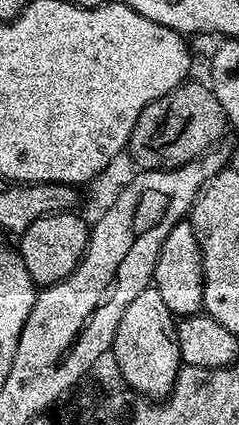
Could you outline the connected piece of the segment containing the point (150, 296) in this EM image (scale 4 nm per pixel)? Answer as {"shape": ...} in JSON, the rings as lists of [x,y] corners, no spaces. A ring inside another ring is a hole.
{"shape":[[[147,287],[139,293],[123,310],[123,318],[119,318],[119,326],[115,330],[115,338],[111,349],[111,357],[117,363],[117,372],[126,389],[138,392],[147,400],[160,402],[173,391],[175,378],[181,369],[181,355],[179,354],[179,342],[177,341],[177,320],[171,310],[167,310],[167,302],[163,302],[163,294],[155,287]]]}

